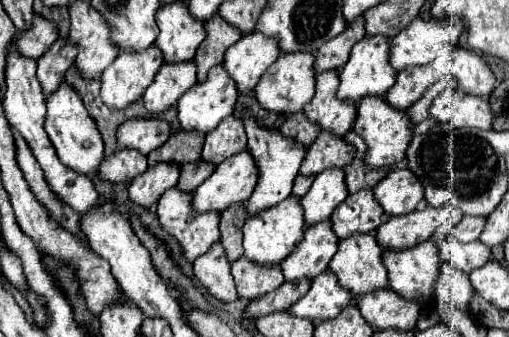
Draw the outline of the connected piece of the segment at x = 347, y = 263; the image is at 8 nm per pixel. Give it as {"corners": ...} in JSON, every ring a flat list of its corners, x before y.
{"corners":[[349,235,349,239,339,241,339,249,329,261,329,269,339,277,339,283,353,291,353,295,371,293,375,289,387,287,387,269,381,263,381,247,375,241,375,235]]}

